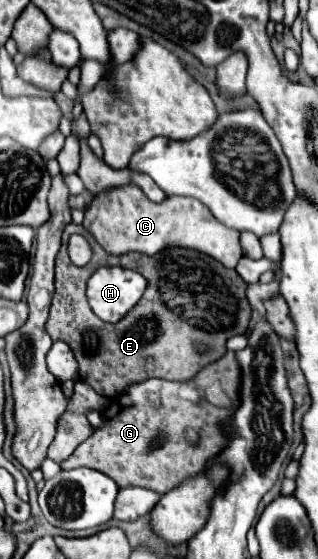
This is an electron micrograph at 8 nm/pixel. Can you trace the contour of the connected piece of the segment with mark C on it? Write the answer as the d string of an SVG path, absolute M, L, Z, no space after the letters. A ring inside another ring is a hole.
M122 185L98 193L92 205L86 209L84 227L94 235L94 239L104 247L104 251L112 255L122 255L128 251L140 251L146 255L154 255L164 247L188 247L198 249L220 261L222 265L236 269L242 249L240 249L240 233L224 227L216 217L202 205L190 197L166 197L162 203L150 201L138 185Z

